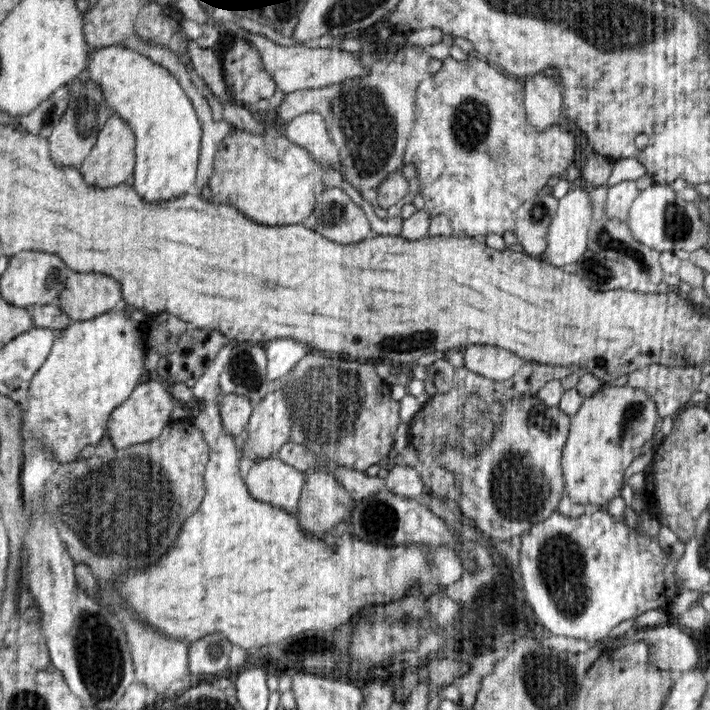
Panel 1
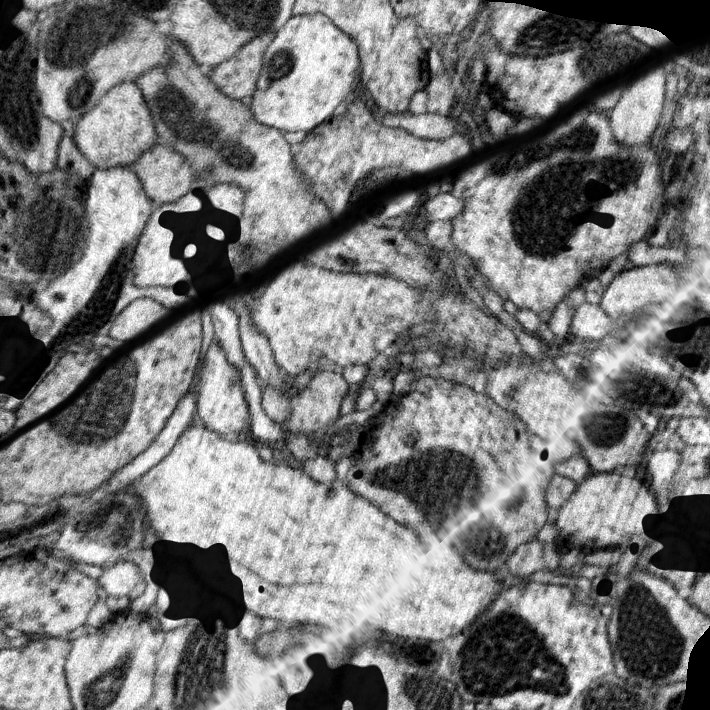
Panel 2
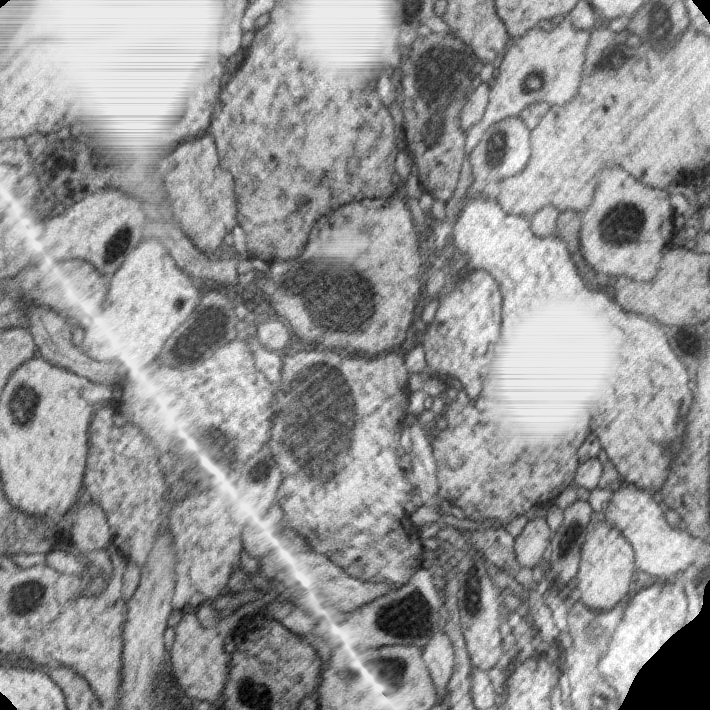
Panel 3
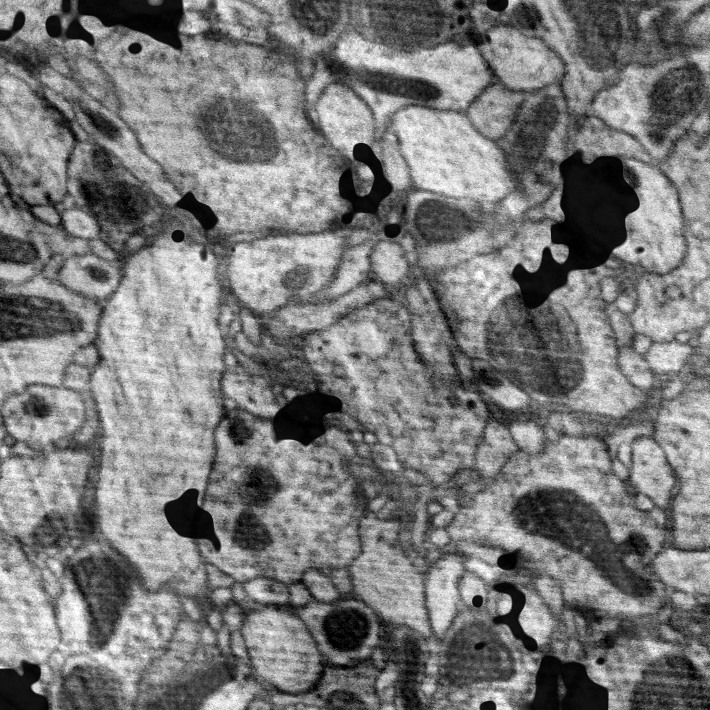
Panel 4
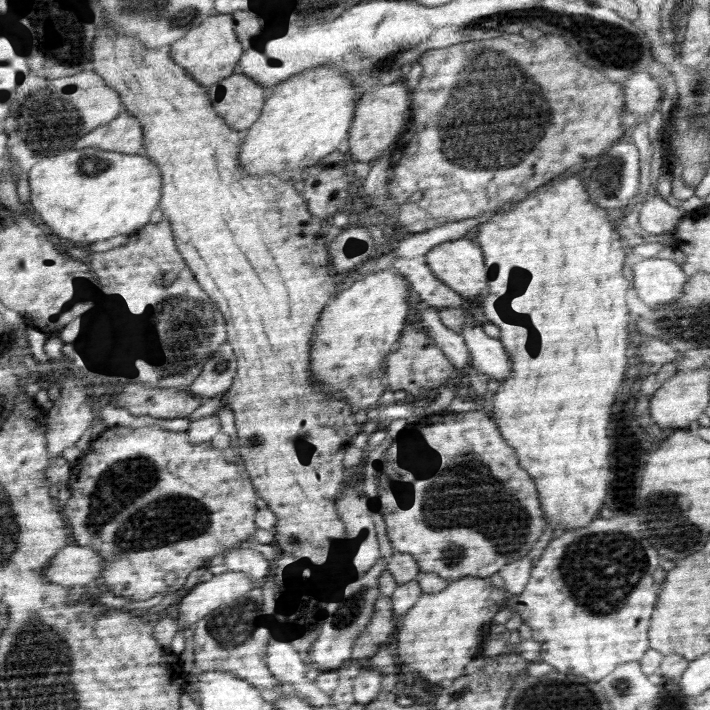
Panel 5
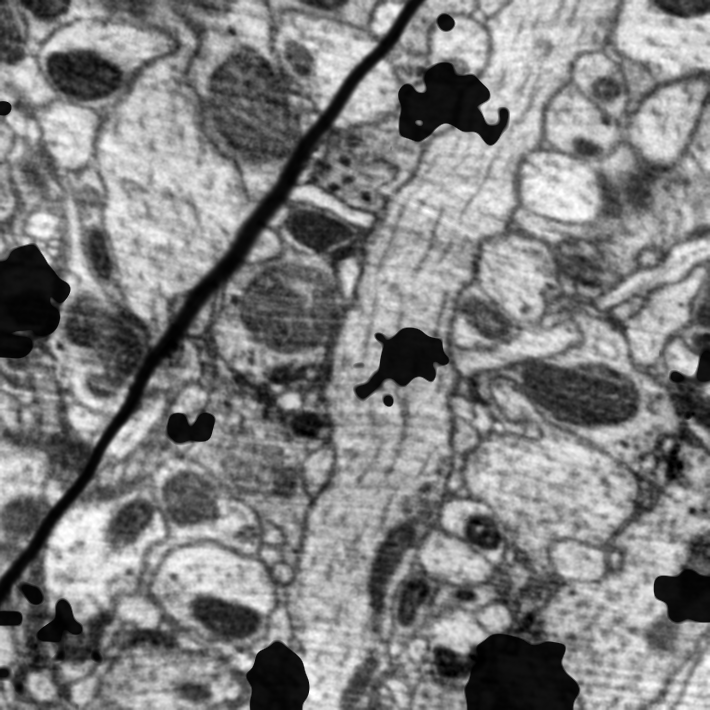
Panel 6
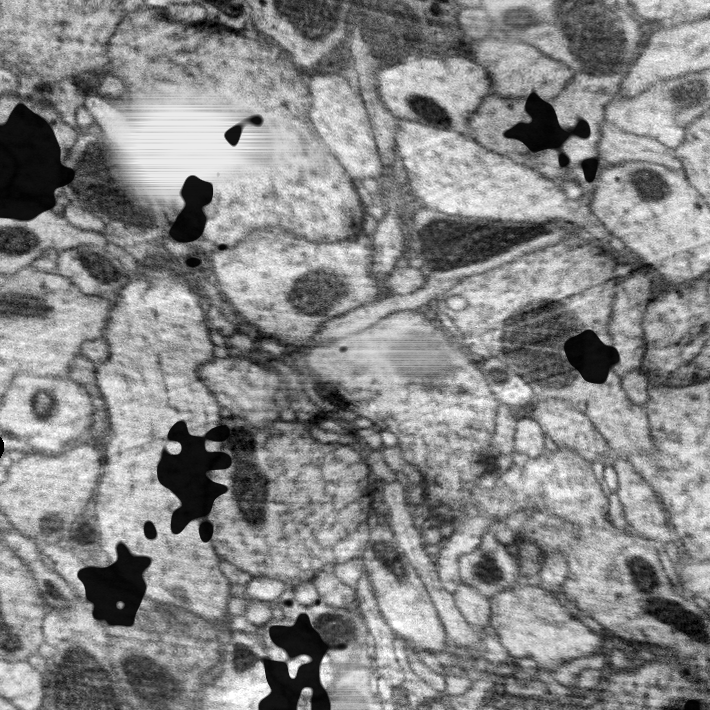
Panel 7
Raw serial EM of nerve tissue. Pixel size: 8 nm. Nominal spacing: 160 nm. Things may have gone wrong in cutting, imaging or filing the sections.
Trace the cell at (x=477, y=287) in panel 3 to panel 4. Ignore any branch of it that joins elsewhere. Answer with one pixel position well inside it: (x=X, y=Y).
(x=252, y=392)

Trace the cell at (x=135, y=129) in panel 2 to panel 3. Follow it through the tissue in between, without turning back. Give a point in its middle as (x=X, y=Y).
(x=17, y=241)

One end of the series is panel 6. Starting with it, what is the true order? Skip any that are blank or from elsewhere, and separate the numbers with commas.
6, 1, 5, 2, 4, 7, 3

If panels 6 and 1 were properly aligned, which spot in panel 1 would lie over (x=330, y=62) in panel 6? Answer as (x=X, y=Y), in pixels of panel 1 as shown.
(x=52, y=428)

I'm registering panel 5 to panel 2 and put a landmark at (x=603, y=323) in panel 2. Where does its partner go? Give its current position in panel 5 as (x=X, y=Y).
(x=239, y=587)

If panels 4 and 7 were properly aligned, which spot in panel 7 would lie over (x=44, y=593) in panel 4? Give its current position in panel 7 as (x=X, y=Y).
(x=37, y=584)

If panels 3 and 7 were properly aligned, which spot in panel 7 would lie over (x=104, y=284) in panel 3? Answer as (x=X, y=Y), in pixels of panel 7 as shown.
(x=495, y=143)

